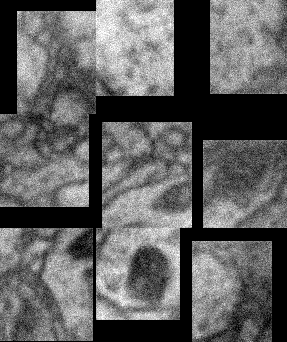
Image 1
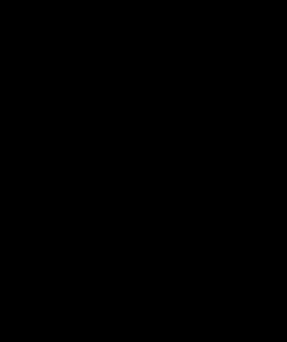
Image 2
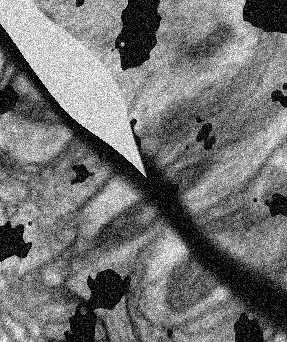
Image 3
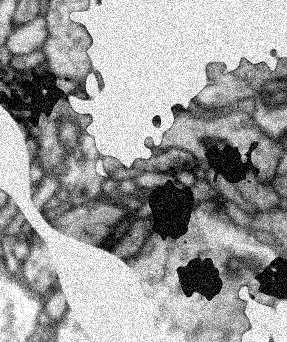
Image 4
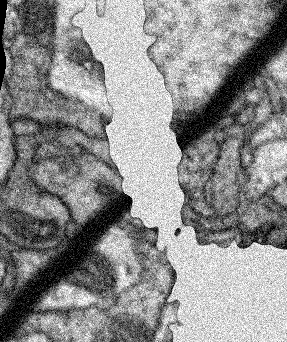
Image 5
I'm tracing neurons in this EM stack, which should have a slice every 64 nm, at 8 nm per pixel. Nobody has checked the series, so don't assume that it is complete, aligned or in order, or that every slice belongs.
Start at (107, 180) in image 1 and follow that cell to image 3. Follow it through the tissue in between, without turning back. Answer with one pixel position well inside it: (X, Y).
(89, 161)

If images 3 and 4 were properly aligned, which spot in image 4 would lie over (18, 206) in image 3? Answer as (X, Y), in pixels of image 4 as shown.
(41, 165)

